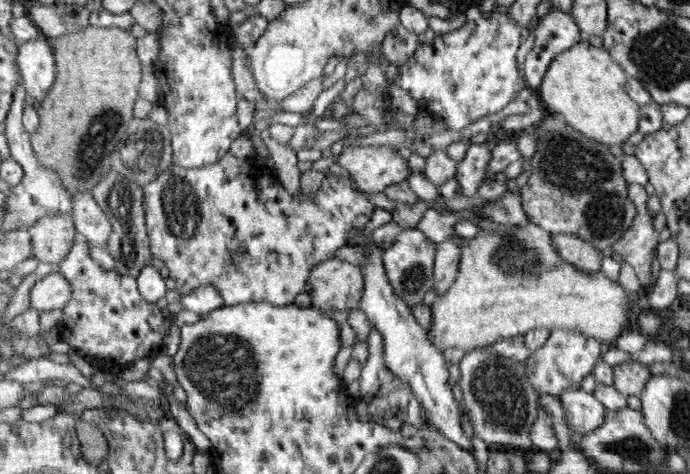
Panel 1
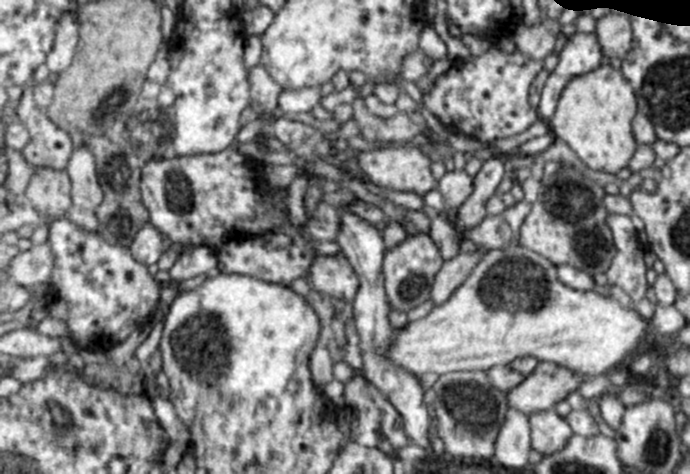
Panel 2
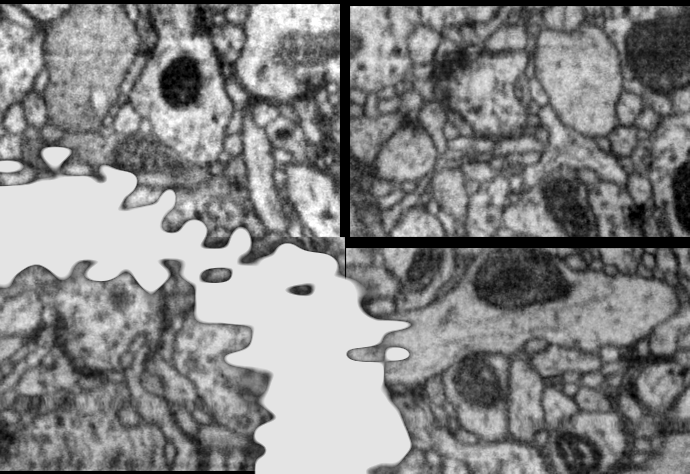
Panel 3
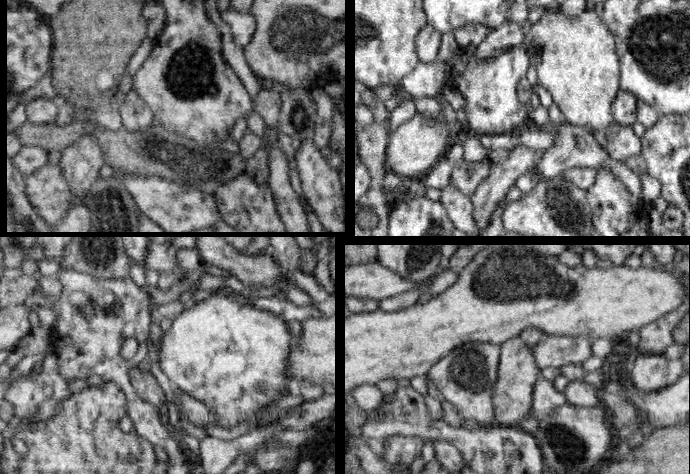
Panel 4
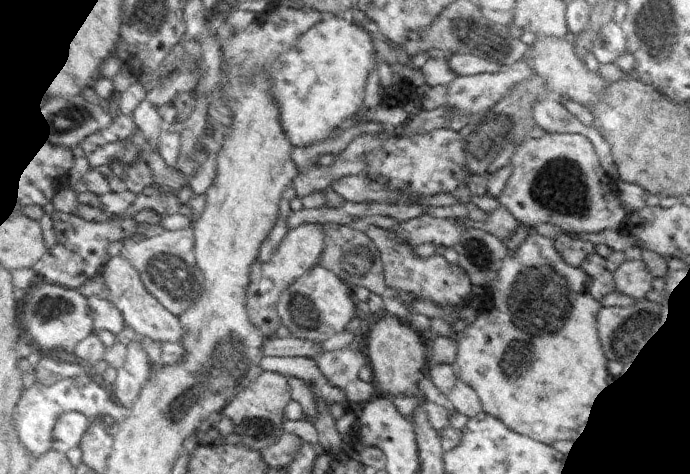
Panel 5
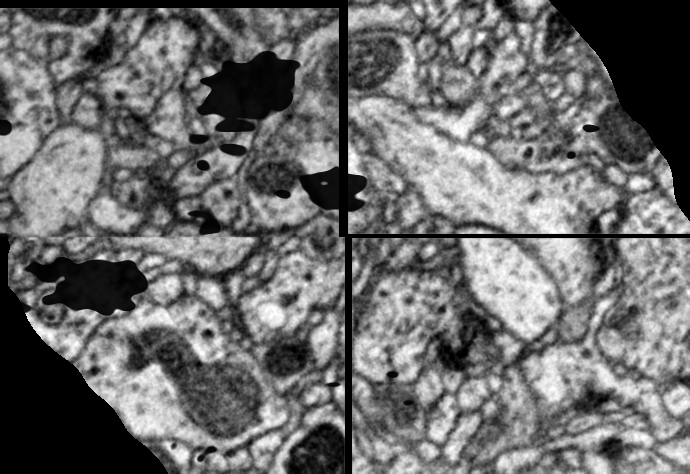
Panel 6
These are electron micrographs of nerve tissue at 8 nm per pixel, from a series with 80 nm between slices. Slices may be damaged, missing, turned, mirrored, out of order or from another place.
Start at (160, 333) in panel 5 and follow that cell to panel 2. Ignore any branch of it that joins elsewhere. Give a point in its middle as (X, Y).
(515, 440)

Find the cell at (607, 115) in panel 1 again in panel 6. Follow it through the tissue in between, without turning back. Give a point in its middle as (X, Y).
(50, 191)

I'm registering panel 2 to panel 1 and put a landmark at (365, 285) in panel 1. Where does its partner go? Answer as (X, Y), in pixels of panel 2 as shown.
(357, 288)

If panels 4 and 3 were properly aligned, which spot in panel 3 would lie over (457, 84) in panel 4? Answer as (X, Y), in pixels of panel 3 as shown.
(454, 88)

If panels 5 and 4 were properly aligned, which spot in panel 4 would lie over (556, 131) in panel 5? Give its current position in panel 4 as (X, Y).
(146, 110)

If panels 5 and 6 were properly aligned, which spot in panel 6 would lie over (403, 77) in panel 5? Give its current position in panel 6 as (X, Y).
(480, 349)

